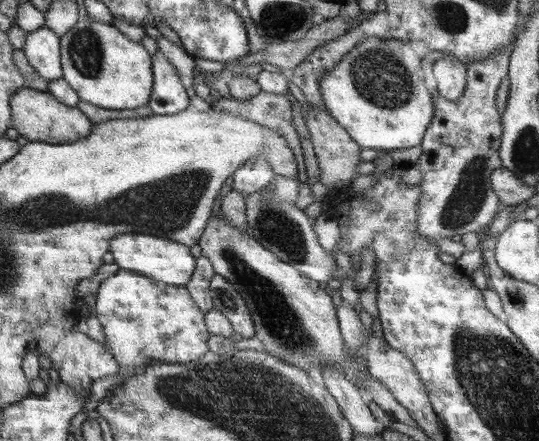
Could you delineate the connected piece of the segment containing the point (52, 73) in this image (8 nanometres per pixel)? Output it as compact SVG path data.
M47 26L39 28L39 30L33 30L33 32L26 32L25 44L21 48L25 57L31 66L48 82L53 80L59 80L63 78L63 66L61 55L61 37L55 34L55 31Z

